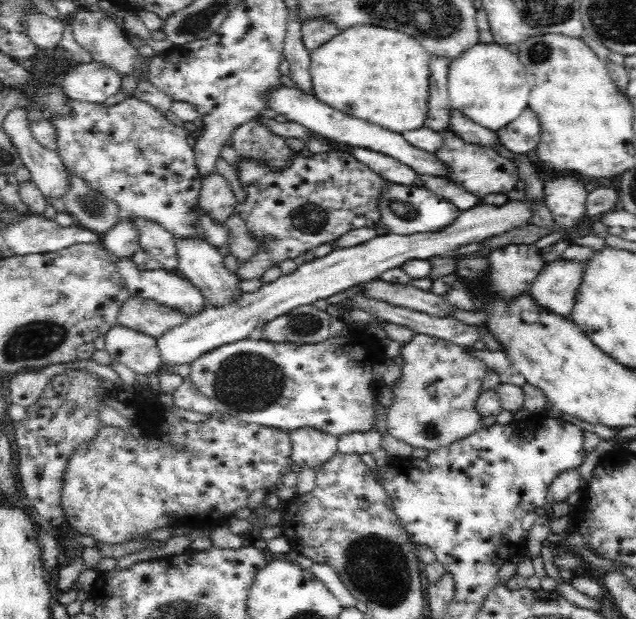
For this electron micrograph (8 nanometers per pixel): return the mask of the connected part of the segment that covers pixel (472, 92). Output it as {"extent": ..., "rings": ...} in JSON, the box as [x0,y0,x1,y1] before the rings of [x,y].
{"extent":[448,43,535,132],"rings":[[[477,43],[467,48],[448,68],[448,100],[453,110],[459,110],[477,125],[493,132],[508,126],[529,105],[535,80],[527,74],[519,57],[497,43]]]}

